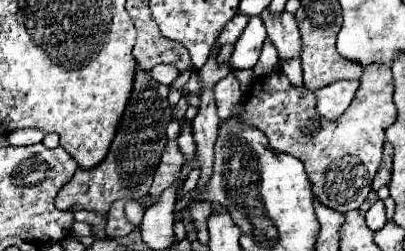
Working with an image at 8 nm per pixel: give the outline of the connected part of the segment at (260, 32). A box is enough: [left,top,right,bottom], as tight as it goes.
[230,16,266,70]

